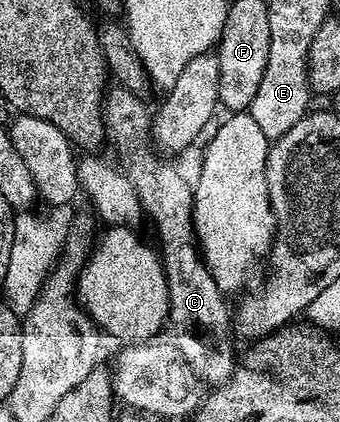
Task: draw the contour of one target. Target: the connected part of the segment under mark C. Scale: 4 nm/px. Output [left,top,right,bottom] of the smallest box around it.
[104,87,236,386]

